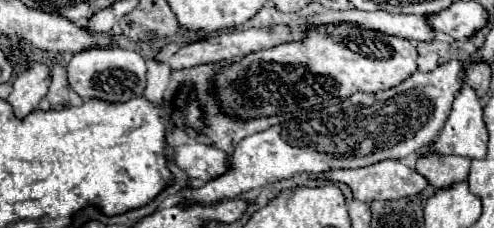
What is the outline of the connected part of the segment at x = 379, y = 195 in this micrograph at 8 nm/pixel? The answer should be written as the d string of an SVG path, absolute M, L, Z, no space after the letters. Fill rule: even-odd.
M382 160L382 162L370 164L370 166L364 166L364 168L356 168L356 170L332 170L332 172L318 174L316 178L320 178L320 180L330 180L330 182L342 182L342 184L350 186L354 198L360 200L360 202L398 200L398 198L414 196L414 194L422 192L424 186L428 184L426 178L422 178L416 170L408 168L408 166L402 164L400 160Z

